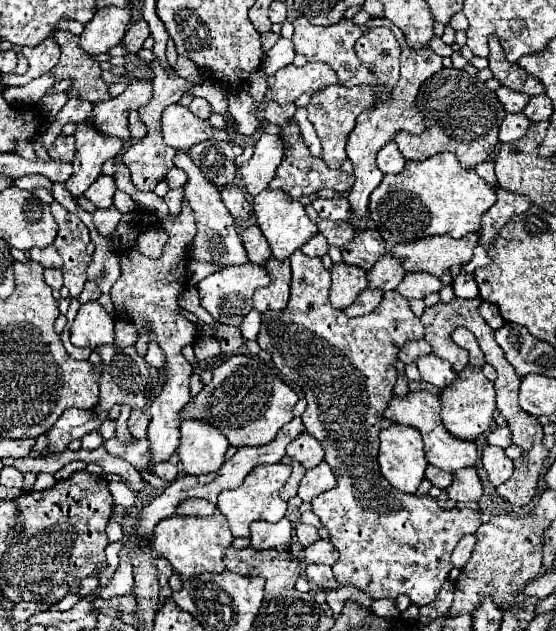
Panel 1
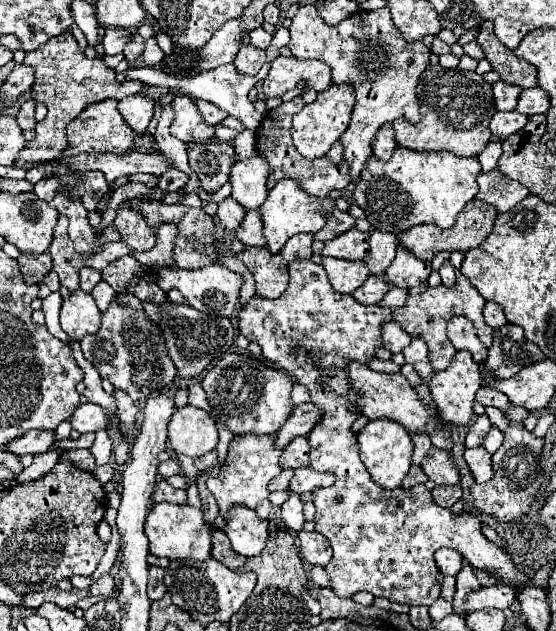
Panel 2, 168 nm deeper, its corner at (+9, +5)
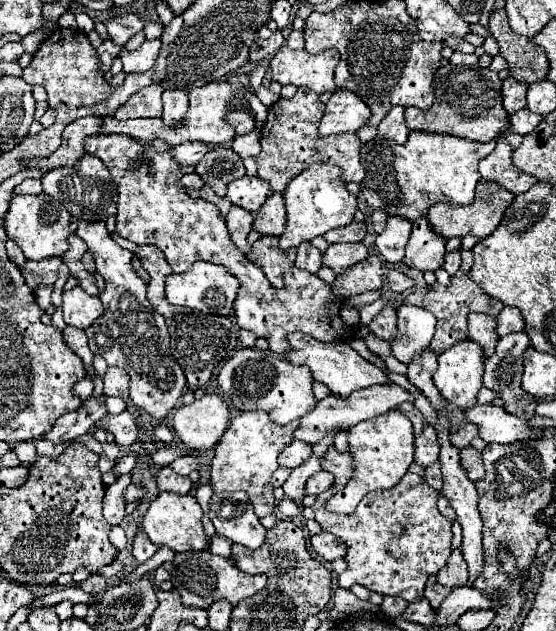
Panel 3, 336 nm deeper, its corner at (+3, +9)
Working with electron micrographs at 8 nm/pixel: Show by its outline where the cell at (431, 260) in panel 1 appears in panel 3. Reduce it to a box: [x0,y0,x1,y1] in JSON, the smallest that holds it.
[428,181,514,239]

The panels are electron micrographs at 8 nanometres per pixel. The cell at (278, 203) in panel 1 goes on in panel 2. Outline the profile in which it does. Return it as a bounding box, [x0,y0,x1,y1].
[260,179,336,253]

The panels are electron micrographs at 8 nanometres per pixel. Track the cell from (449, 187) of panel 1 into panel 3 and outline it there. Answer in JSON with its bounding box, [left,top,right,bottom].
[360,131,496,221]

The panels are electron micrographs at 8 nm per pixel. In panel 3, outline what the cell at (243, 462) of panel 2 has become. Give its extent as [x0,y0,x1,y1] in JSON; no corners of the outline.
[210,413,296,517]

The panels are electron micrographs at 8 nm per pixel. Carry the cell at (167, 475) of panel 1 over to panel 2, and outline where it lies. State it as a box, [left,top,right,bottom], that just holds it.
[158,459,180,477]

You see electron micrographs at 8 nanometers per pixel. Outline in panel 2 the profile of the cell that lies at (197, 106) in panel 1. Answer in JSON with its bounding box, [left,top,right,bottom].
[196,99,228,125]

